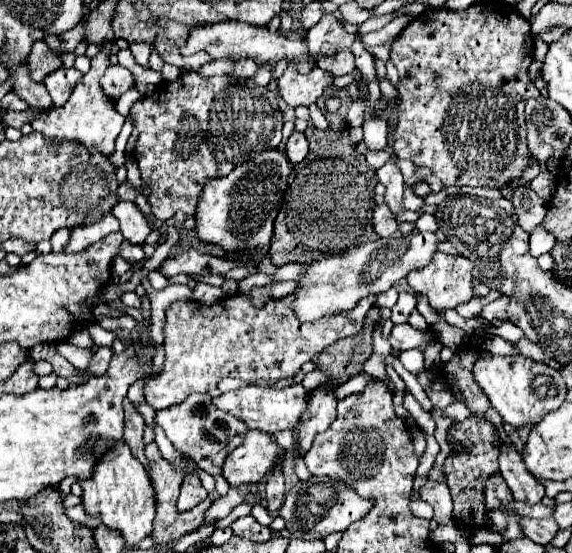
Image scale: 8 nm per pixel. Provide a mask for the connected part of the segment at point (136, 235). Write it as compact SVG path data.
M116 203L112 207L112 215L120 221L120 231L124 239L132 245L142 245L152 231L150 223L144 219L144 215L134 203Z

